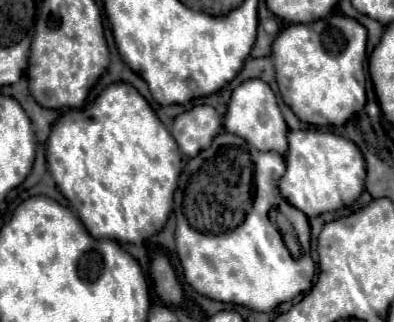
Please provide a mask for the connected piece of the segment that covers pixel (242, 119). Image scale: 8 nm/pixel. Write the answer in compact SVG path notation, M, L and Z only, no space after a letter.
M248 79L234 89L230 103L228 103L228 111L224 115L224 129L228 133L240 135L242 139L248 139L248 143L252 143L252 147L256 147L262 153L276 151L276 153L284 155L288 149L286 121L278 109L272 89L262 79Z

